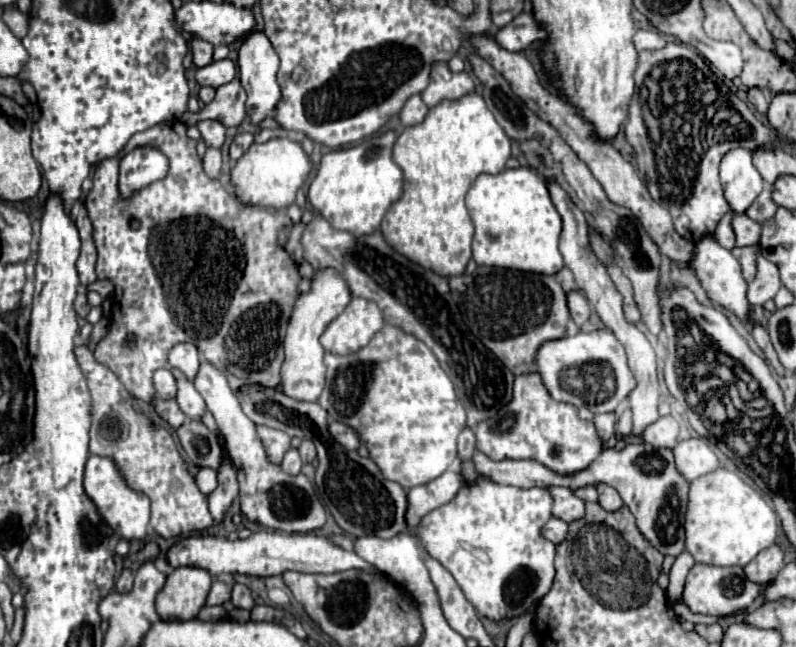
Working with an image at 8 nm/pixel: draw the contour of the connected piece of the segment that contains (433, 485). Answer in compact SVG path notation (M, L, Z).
M446 471L440 477L436 477L434 481L426 483L426 485L418 485L414 489L408 491L408 513L406 513L406 521L410 525L410 529L414 531L414 527L418 525L418 521L432 509L450 503L458 489L462 489L462 485L466 485L464 477L460 473L452 473Z

